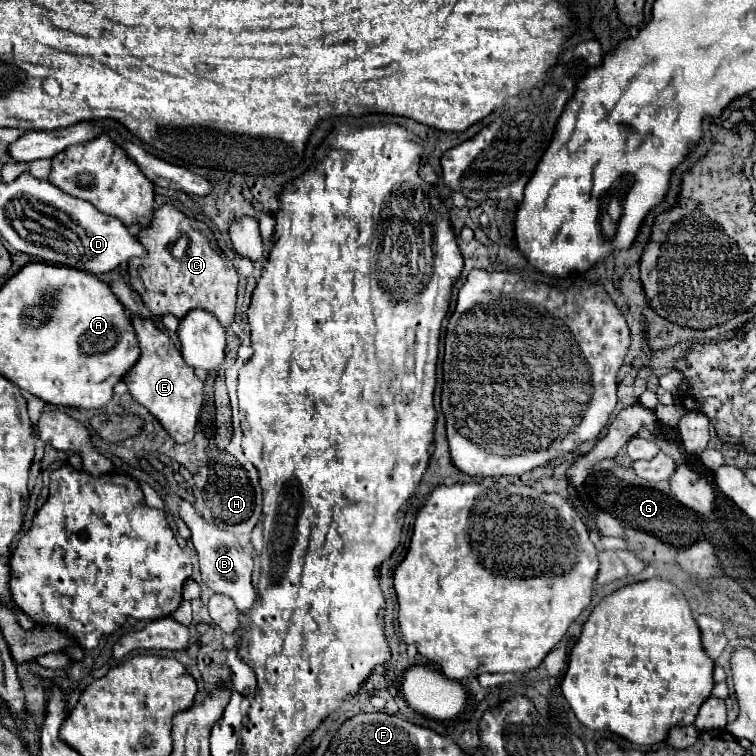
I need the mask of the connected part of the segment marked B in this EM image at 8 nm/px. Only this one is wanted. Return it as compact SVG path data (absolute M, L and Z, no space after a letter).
M188 501L180 503L180 517L182 517L182 521L188 525L188 529L192 533L190 541L194 543L194 549L196 549L198 559L200 559L202 581L214 593L228 595L236 603L240 613L248 613L250 607L256 601L256 591L252 589L252 581L250 581L250 575L252 575L252 557L246 555L246 551L238 543L238 539L230 531L220 529L218 525L208 523L204 517L200 517L196 513L196 509L192 507L192 503L188 503Z

